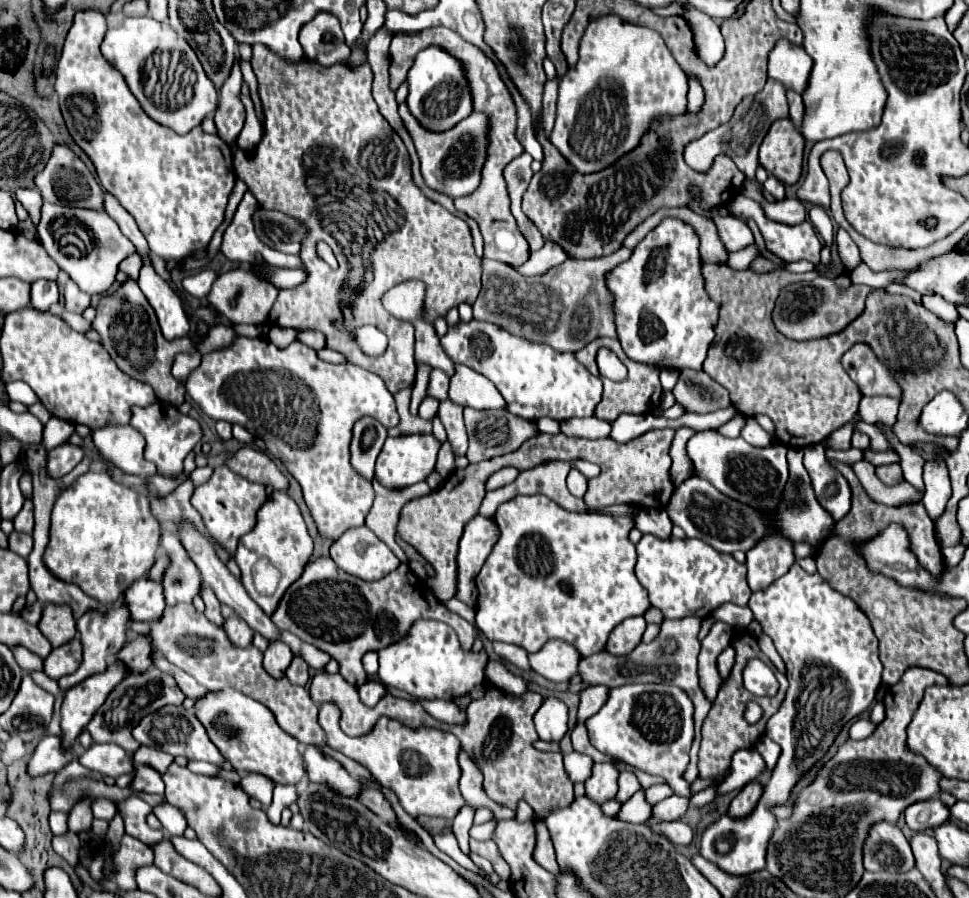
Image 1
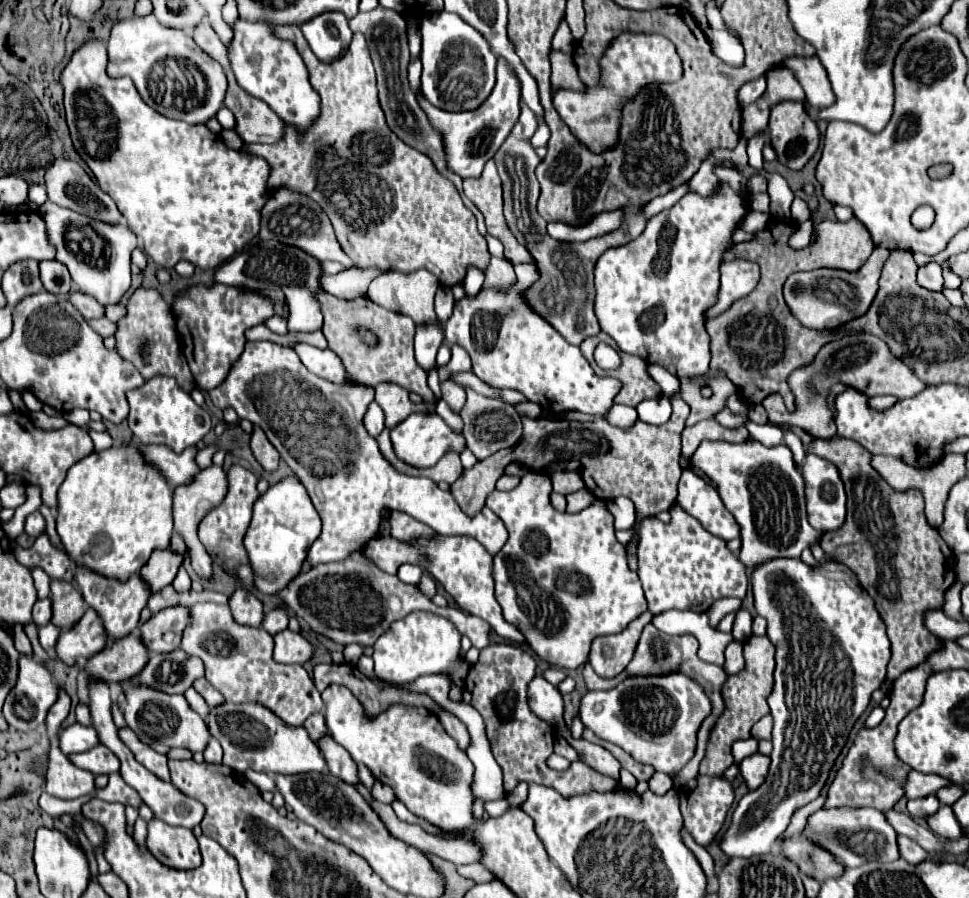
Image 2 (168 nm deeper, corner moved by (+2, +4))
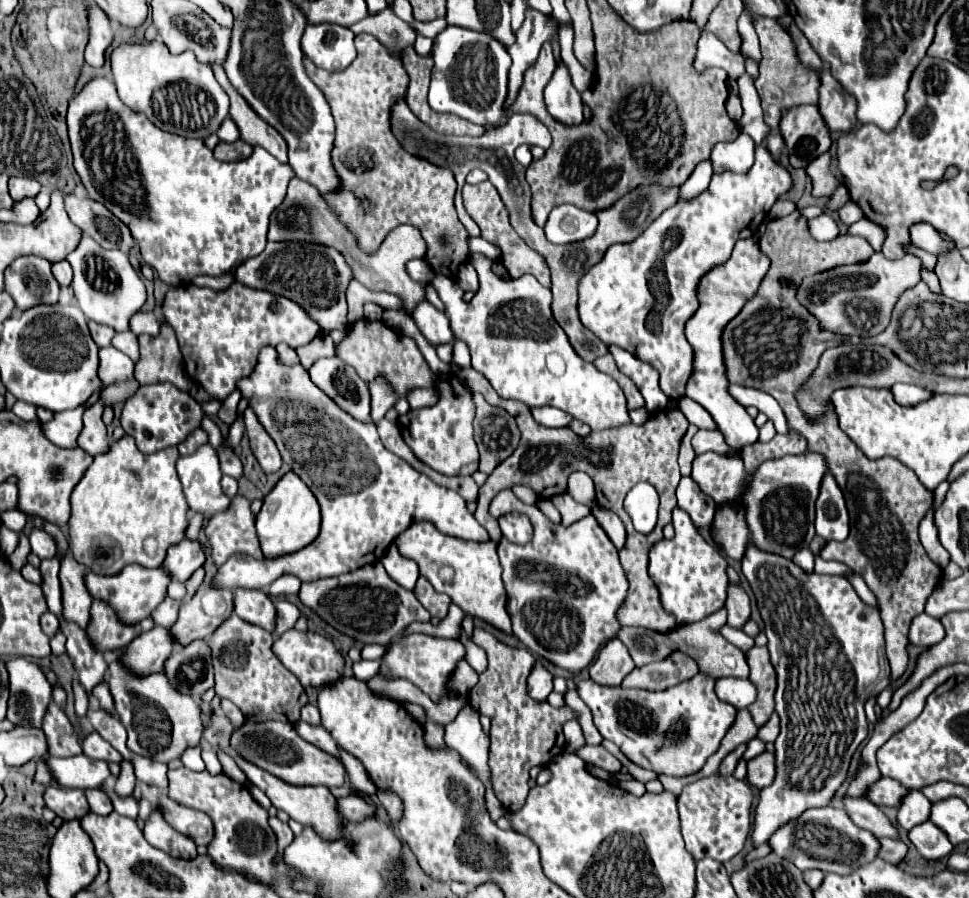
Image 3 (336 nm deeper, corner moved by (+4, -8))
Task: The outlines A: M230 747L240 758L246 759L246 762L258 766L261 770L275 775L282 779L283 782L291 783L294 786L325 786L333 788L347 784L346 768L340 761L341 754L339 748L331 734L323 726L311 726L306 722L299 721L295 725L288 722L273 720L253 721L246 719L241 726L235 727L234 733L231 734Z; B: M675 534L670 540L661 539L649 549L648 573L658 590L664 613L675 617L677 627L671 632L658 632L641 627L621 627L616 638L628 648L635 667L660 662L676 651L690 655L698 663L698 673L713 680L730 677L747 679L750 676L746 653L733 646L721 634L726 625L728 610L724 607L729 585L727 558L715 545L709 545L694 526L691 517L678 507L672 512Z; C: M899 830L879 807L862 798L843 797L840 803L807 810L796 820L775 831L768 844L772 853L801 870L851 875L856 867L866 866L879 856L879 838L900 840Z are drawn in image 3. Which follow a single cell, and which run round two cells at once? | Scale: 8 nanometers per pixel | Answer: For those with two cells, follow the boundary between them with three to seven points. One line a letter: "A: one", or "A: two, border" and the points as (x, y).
A: two, border (294, 725), (294, 730), (301, 737), (339, 759)
B: two, border (724, 607), (720, 607), (697, 621), (677, 626)
C: two, border (840, 803), (856, 825), (867, 829), (878, 839)

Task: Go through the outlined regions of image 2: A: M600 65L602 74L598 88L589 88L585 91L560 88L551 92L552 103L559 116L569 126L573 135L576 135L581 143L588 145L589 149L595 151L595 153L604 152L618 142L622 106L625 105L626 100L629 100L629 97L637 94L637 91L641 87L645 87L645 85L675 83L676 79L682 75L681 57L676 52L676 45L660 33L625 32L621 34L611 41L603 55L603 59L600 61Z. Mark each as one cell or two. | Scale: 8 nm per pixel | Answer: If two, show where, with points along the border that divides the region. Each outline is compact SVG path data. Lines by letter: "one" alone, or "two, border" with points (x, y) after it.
A: one

